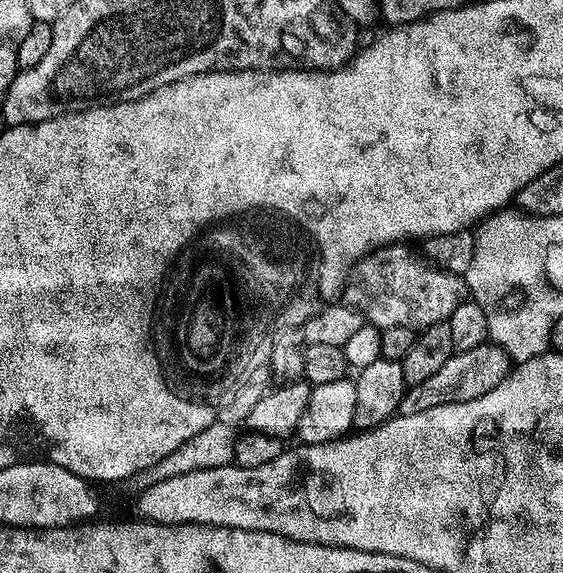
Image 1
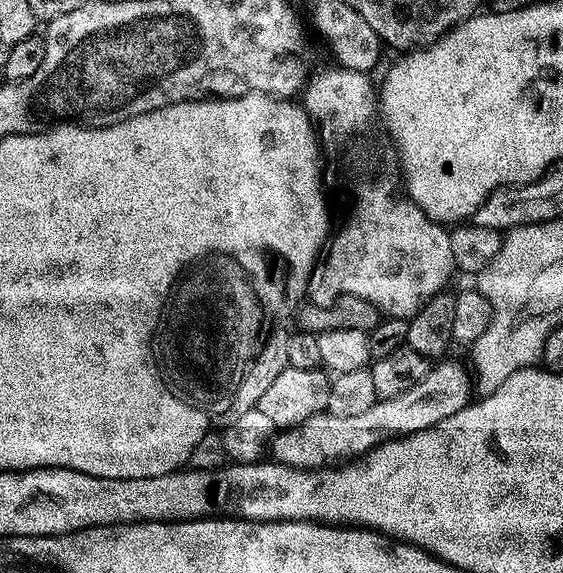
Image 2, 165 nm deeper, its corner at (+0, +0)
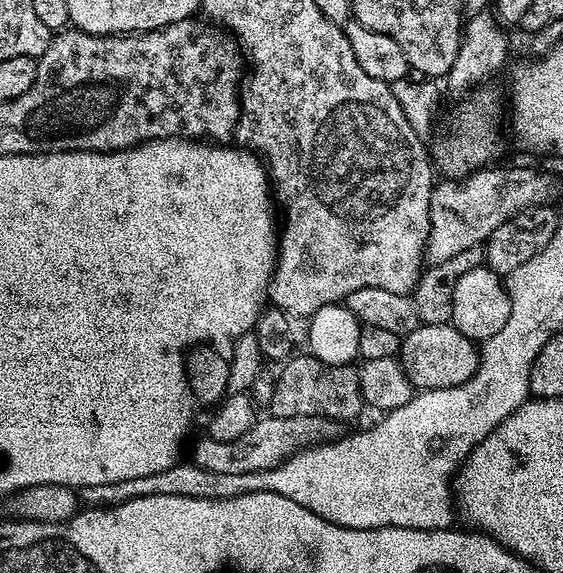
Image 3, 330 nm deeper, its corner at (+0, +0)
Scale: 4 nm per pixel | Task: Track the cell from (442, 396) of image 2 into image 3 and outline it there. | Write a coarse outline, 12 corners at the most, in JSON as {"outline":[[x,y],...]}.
{"outline":[[324,416],[257,419],[243,438],[201,438],[191,463],[214,474],[278,466],[326,444]]}

